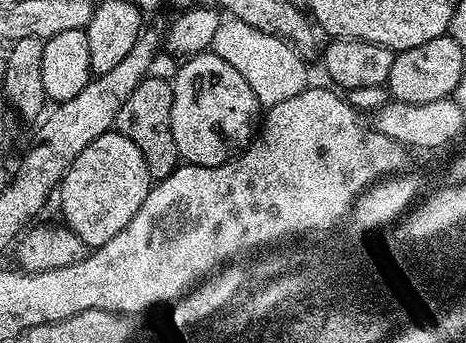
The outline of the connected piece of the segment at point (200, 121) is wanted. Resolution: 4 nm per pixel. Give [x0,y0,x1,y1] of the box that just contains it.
[171,53,259,167]

